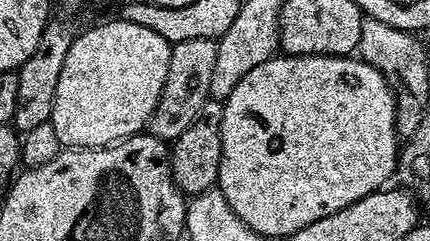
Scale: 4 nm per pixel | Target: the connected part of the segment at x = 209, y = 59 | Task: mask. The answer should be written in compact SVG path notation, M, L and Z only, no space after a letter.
M194 38L179 42L171 47L171 66L167 66L167 82L163 82L163 94L151 114L147 125L148 135L166 142L172 142L195 122L195 114L203 107L203 102L210 99L211 73L215 71L217 40Z

